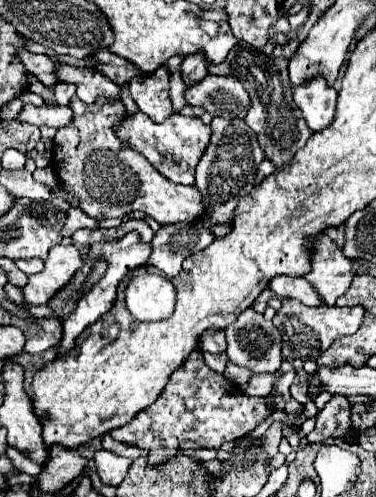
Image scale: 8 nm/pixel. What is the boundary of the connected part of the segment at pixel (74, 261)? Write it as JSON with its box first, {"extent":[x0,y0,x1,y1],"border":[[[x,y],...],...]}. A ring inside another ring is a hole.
{"extent":[22,244,82,304],"border":[[[74,244],[54,246],[48,260],[44,262],[44,270],[28,276],[28,284],[22,286],[24,300],[28,304],[46,304],[80,266],[82,258]]]}

